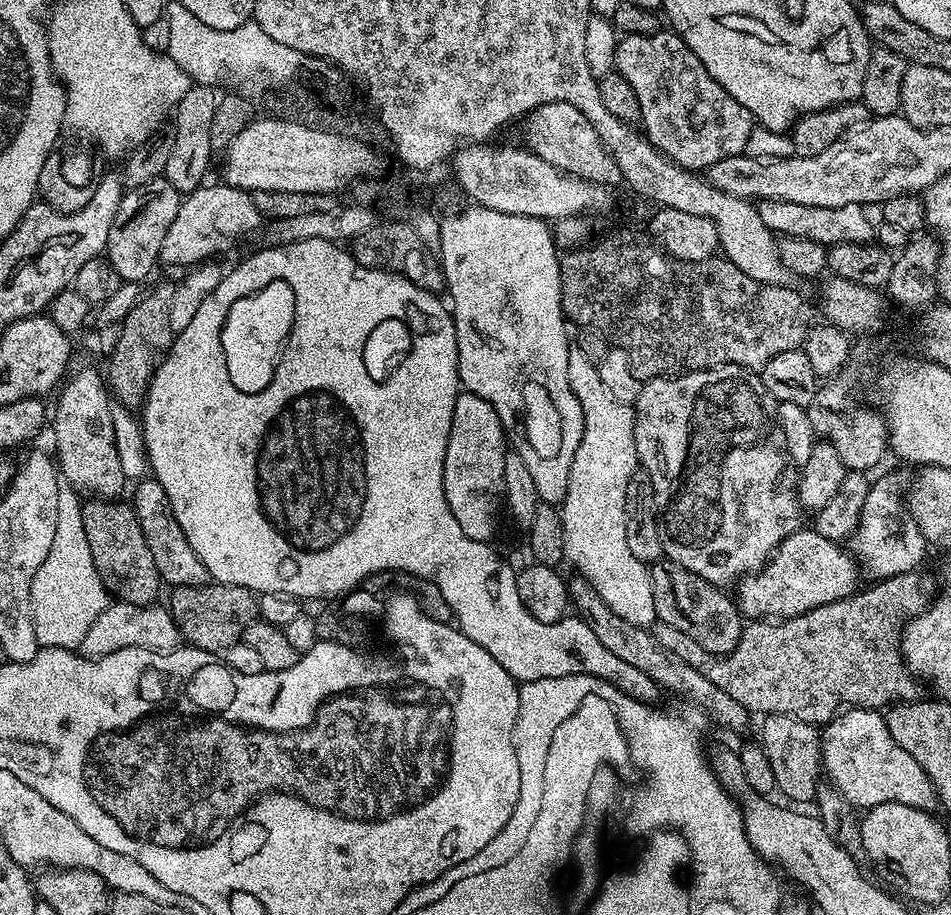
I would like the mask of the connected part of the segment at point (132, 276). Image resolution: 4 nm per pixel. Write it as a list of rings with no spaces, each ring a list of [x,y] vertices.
[[[159,178],[144,186],[127,189],[121,198],[114,225],[107,238],[106,259],[112,265],[122,282],[141,283],[158,264],[162,241],[166,231],[174,222],[182,194],[170,186],[166,179]]]

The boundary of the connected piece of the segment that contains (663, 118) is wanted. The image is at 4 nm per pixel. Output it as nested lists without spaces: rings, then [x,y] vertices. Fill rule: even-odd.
[[[661,30],[654,34],[621,35],[616,42],[615,71],[630,82],[634,95],[638,97],[640,124],[648,141],[672,160],[679,168],[706,170],[722,158],[739,156],[747,149],[748,139],[754,127],[750,110],[742,102],[734,102],[730,94],[708,73],[706,66],[698,62],[698,54],[682,42],[682,38],[671,30]]]

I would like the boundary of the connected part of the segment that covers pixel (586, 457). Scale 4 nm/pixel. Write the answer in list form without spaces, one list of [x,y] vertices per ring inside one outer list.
[[[569,347],[570,362],[568,377],[570,390],[574,390],[574,398],[578,398],[578,406],[584,411],[582,426],[582,442],[578,442],[578,450],[574,450],[574,462],[570,462],[570,482],[566,482],[566,498],[559,505],[564,531],[564,559],[577,568],[579,579],[585,580],[599,594],[602,602],[614,610],[626,622],[637,622],[638,616],[628,607],[637,604],[646,614],[652,612],[652,573],[649,565],[643,564],[626,543],[626,482],[630,482],[630,474],[638,470],[636,447],[634,446],[634,422],[636,414],[633,405],[618,402],[618,398],[610,398],[606,386],[602,386],[600,369],[582,350]]]

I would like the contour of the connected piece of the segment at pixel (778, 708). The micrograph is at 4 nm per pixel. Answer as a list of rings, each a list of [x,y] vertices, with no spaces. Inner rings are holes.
[[[917,570],[869,583],[869,588],[861,587],[851,596],[832,604],[823,604],[788,620],[773,622],[765,618],[745,623],[738,646],[724,656],[710,654],[710,650],[705,650],[699,642],[690,638],[690,634],[685,634],[675,626],[656,622],[654,626],[651,625],[650,631],[658,646],[682,658],[682,662],[690,662],[698,674],[710,678],[718,690],[726,690],[726,694],[730,694],[730,698],[734,698],[734,702],[738,702],[738,706],[750,714],[760,712],[769,716],[793,716],[807,724],[827,726],[837,714],[850,708],[884,710],[897,701],[921,699],[922,684],[904,662],[900,635],[904,633],[905,624],[930,603],[928,591],[932,584],[922,573]]]

